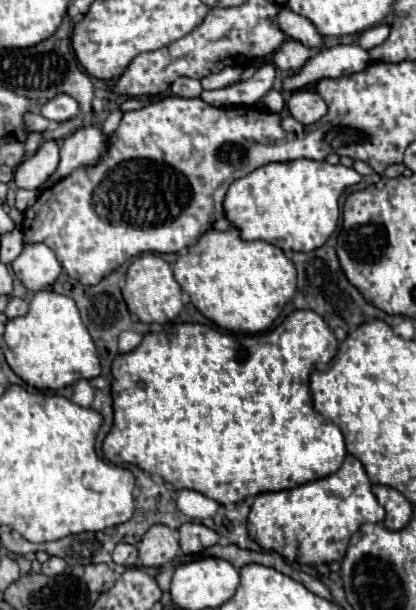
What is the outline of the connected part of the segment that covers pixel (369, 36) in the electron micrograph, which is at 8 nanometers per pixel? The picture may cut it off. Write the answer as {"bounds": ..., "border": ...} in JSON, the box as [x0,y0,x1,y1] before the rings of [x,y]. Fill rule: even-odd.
{"bounds":[356,23,390,49],"border":[[[386,23],[376,25],[376,27],[368,29],[368,31],[362,31],[362,33],[360,33],[360,37],[356,39],[356,45],[364,47],[364,49],[372,49],[372,47],[376,47],[376,45],[384,43],[384,39],[388,37],[388,31],[390,31],[390,27],[388,27]]]}

